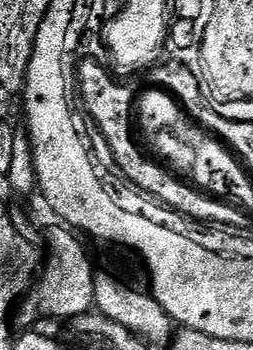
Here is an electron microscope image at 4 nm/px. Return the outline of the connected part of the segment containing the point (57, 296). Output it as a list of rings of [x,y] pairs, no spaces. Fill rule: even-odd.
[[[56,231],[51,234],[52,254],[48,257],[48,270],[44,273],[44,278],[36,285],[36,290],[32,293],[32,298],[20,309],[20,321],[24,327],[28,327],[31,321],[36,321],[40,313],[44,317],[65,317],[71,319],[89,312],[96,304],[94,295],[94,279],[97,274],[92,270],[92,261],[88,258],[88,253],[84,250],[84,245],[79,241],[81,238],[72,231]]]

